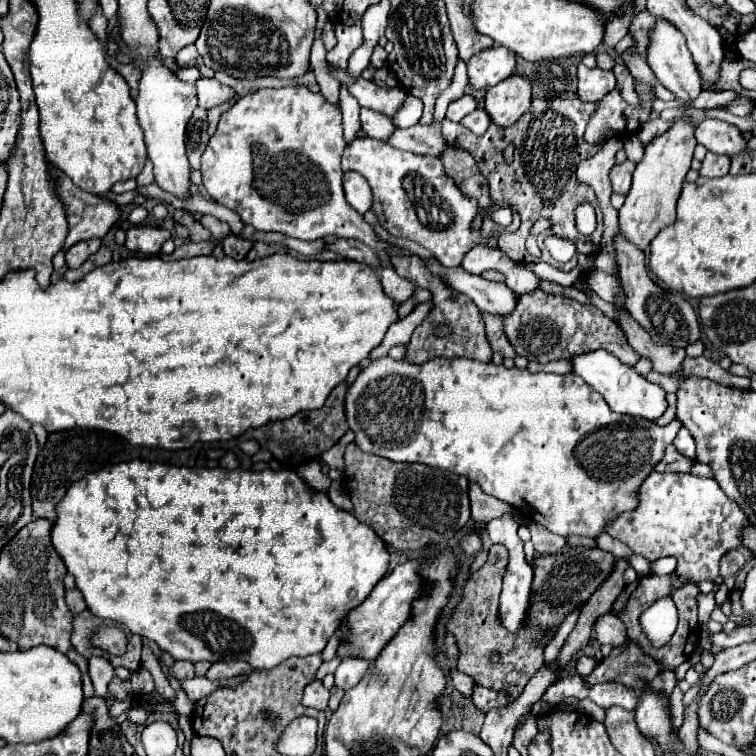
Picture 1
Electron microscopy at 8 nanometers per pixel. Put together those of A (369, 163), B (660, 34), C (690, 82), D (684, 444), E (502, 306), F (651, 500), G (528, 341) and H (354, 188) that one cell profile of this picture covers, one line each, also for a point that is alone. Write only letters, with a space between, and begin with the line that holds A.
A
B C
D
E
F
G
H

